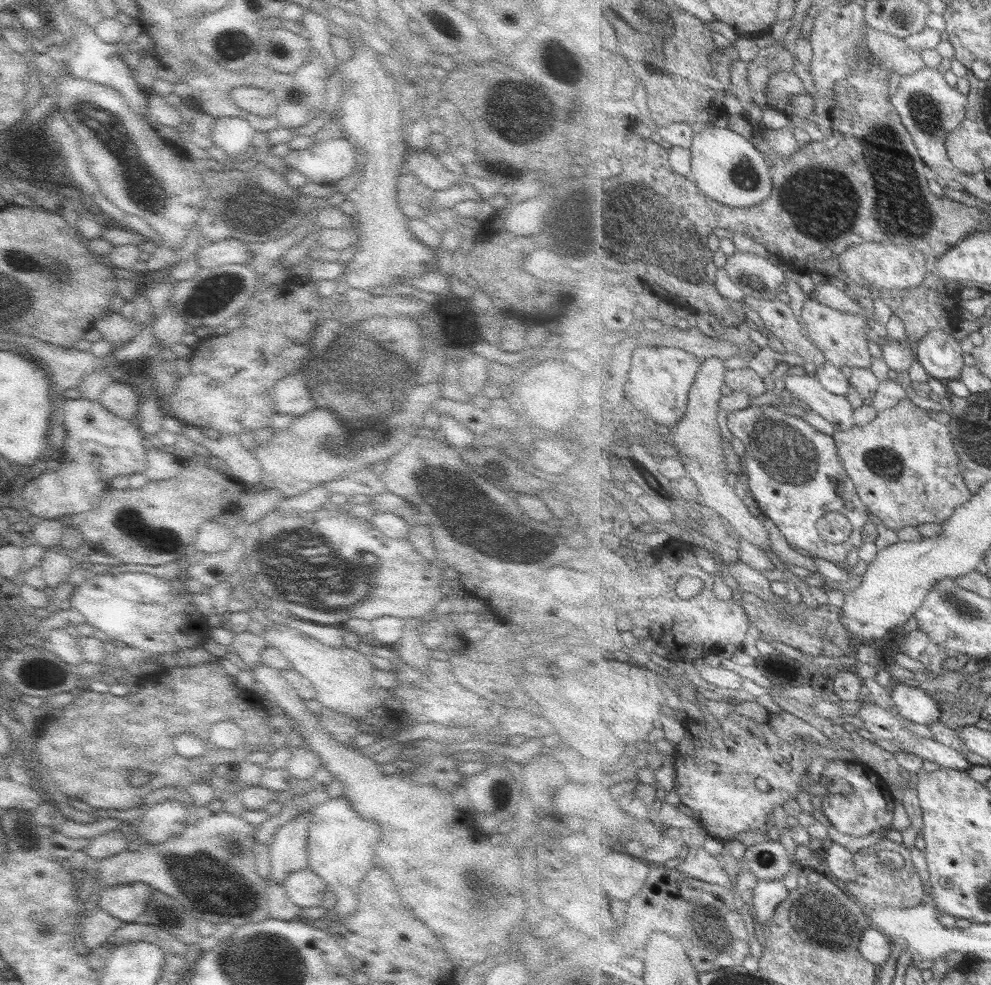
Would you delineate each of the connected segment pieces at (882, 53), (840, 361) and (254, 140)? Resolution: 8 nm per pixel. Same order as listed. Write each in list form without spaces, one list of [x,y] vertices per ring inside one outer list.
[[[869,24],[866,28],[868,28],[868,45],[877,64],[884,65],[886,69],[903,77],[928,67],[922,53],[912,48],[907,39],[873,29]]]
[[[808,296],[805,304],[803,304],[803,319],[808,328],[809,338],[816,344],[820,350],[827,356],[827,362],[836,364],[840,368],[846,366],[852,369],[872,368],[875,358],[870,352],[868,346],[868,334],[866,334],[866,326],[872,327],[870,320],[864,316],[850,312],[842,312],[840,309],[830,308],[828,305],[820,303],[812,296]]]
[[[237,116],[215,119],[212,126],[214,146],[226,150],[229,156],[255,148],[262,138],[250,121]]]

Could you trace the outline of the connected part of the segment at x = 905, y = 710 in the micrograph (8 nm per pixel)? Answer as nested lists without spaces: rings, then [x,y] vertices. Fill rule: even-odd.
[[[897,683],[891,690],[899,713],[917,724],[930,725],[940,722],[941,709],[935,698],[921,688]]]

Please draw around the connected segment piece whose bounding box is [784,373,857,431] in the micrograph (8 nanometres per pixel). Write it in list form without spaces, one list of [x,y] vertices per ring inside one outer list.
[[[806,374],[785,376],[785,394],[797,403],[808,407],[827,419],[835,431],[847,431],[854,428],[855,408],[846,395],[830,392],[820,379]]]

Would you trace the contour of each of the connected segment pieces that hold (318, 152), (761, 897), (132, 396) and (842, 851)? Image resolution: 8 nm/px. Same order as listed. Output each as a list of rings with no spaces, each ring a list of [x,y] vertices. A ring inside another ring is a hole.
[[[346,138],[328,139],[315,142],[306,149],[291,149],[286,156],[282,156],[285,163],[283,169],[287,167],[296,168],[304,176],[308,177],[308,182],[318,184],[336,184],[342,178],[350,176],[356,166],[356,146],[351,144]]]
[[[776,879],[775,881],[759,881],[754,889],[754,910],[758,922],[762,926],[770,923],[770,919],[776,915],[778,905],[790,896],[791,890],[786,886],[784,879]]]
[[[112,382],[100,395],[100,404],[124,419],[137,419],[140,412],[140,390],[130,383]]]
[[[829,843],[828,857],[825,860],[830,876],[837,882],[853,887],[852,882],[858,879],[855,853],[839,843]]]

